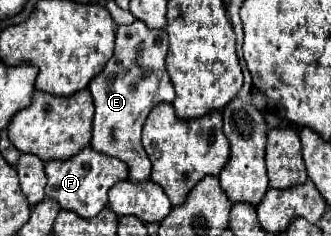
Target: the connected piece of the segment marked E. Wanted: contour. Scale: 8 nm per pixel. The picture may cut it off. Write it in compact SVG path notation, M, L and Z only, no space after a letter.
M143 21L121 25L117 27L113 57L89 85L95 103L91 147L127 163L133 183L143 183L151 177L151 161L141 145L143 123L155 105L173 103L175 99L175 89L165 69L165 55L167 33L163 29L149 29Z

